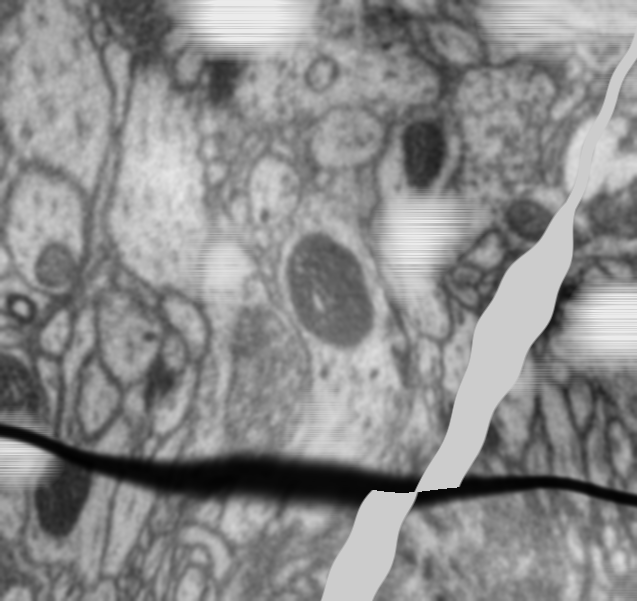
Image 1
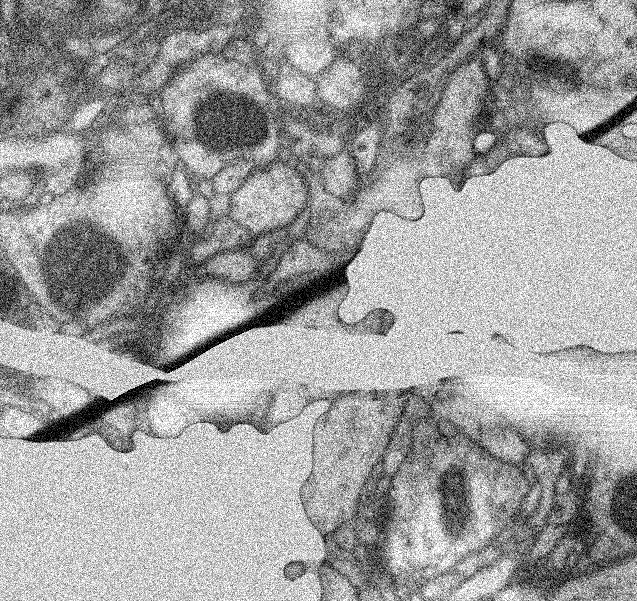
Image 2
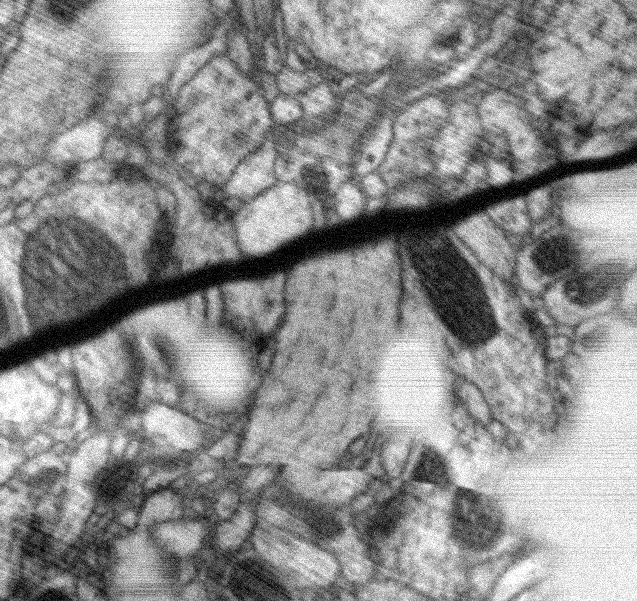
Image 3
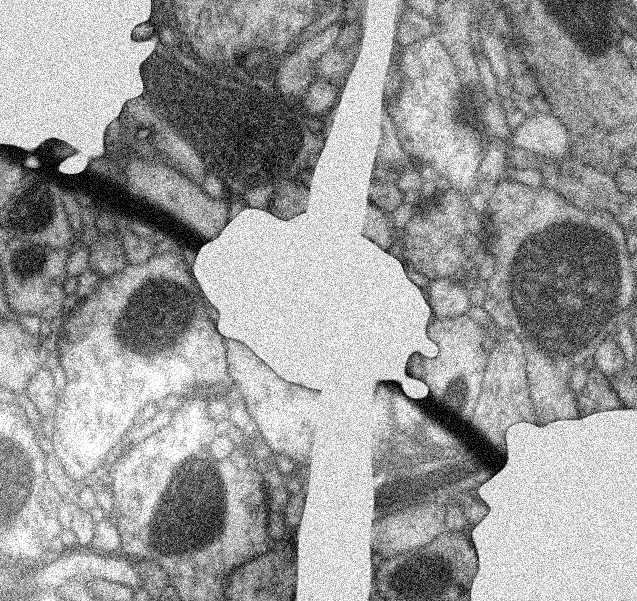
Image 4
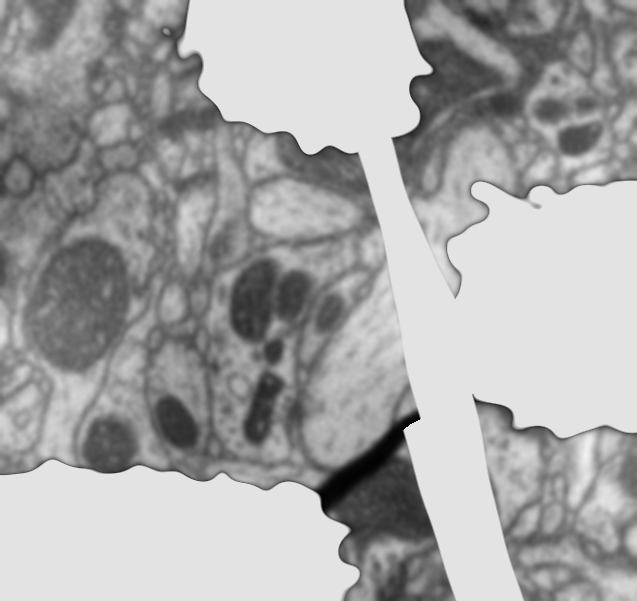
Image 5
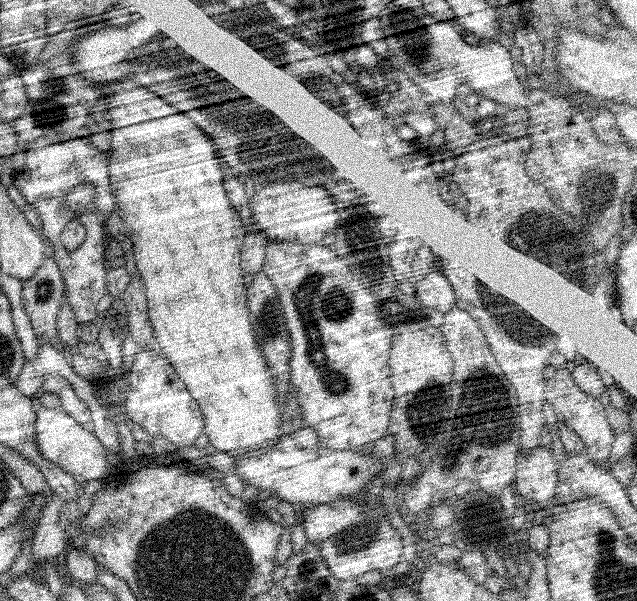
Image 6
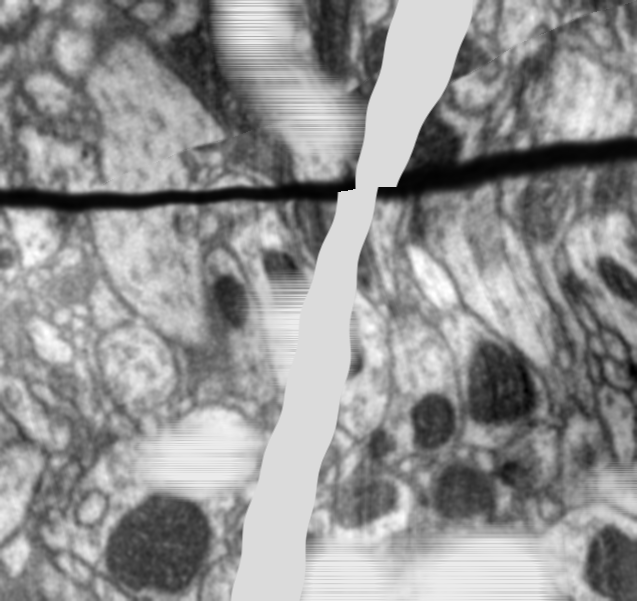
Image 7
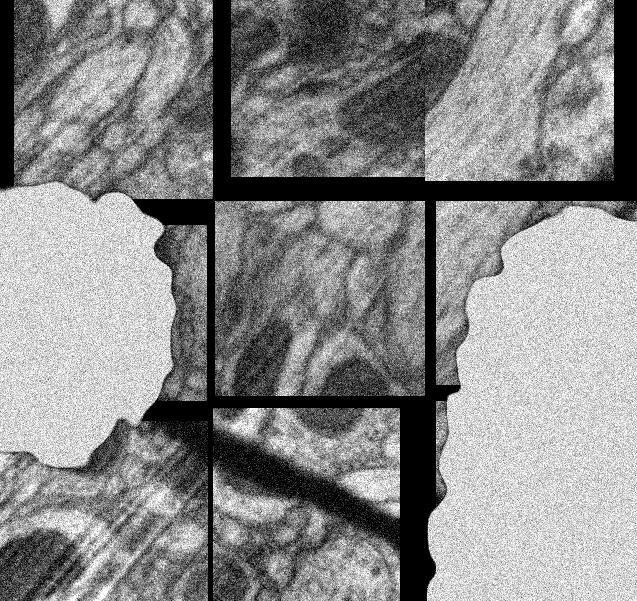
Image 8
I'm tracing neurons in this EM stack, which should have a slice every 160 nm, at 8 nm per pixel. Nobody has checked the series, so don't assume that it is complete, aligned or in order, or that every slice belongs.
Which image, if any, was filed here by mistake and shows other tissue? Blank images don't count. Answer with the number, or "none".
1

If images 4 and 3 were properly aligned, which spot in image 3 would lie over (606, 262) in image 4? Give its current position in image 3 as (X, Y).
(37, 271)

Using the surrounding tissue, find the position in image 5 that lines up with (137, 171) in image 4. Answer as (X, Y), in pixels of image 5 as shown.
(482, 165)

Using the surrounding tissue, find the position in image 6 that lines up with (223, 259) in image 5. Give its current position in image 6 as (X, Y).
(367, 257)

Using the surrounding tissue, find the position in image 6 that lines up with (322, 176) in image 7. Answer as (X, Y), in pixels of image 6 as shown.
(387, 135)

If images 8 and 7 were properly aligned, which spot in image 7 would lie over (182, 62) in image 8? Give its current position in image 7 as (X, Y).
(455, 89)

